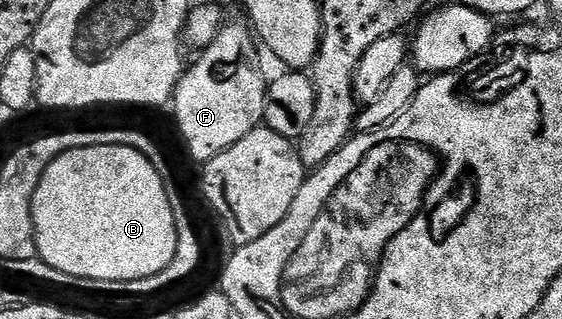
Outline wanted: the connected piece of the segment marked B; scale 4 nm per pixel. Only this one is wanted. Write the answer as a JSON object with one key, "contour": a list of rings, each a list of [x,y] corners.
{"contour":[[[102,143],[69,149],[47,165],[33,198],[33,232],[42,262],[59,273],[95,281],[135,281],[151,277],[171,265],[177,244],[171,201],[155,165],[135,149]]]}

